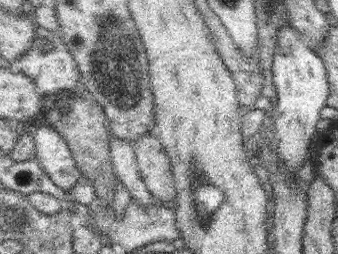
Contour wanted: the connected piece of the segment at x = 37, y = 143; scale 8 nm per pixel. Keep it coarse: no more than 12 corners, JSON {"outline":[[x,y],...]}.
{"outline":[[56,128],[34,132],[34,154],[42,172],[60,190],[80,178],[66,140]]}

